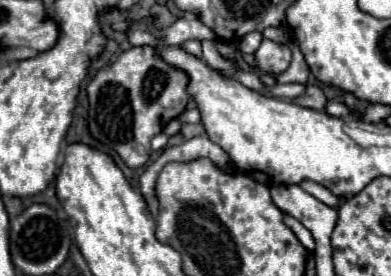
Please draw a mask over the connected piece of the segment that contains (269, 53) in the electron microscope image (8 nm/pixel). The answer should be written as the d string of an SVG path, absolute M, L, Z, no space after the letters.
M264 39L262 45L258 47L258 51L254 53L254 57L256 57L256 67L262 73L280 75L290 65L292 51L290 51L288 45L282 45L282 43L274 43L270 39Z

